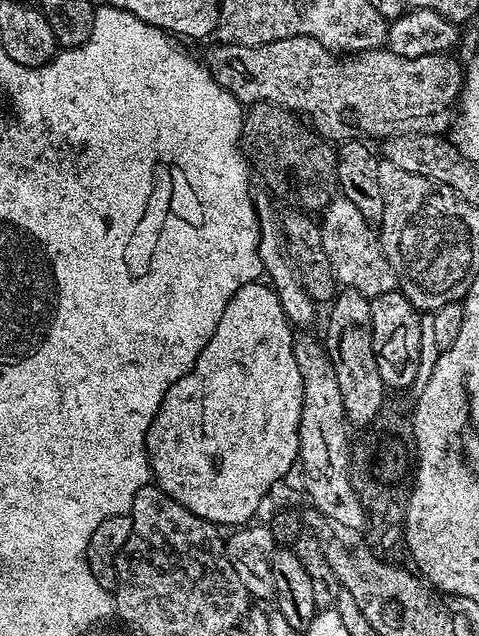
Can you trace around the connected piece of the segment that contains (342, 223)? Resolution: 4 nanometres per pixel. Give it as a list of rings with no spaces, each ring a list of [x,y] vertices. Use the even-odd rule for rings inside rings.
[[[335,197],[323,208],[321,217],[321,241],[325,245],[325,257],[329,257],[336,284],[368,297],[396,290],[395,270],[385,257],[380,236],[376,228],[375,231],[371,228],[374,227],[372,220],[361,217],[361,209],[357,209],[353,201]]]

